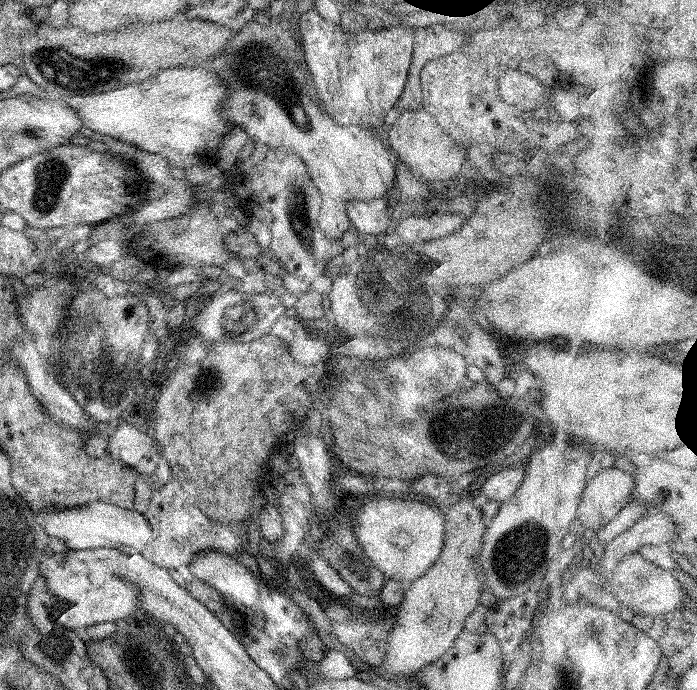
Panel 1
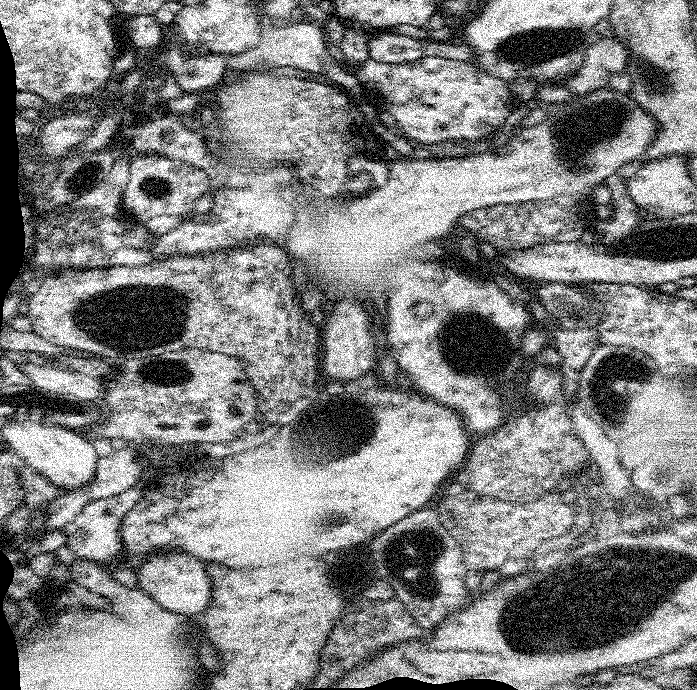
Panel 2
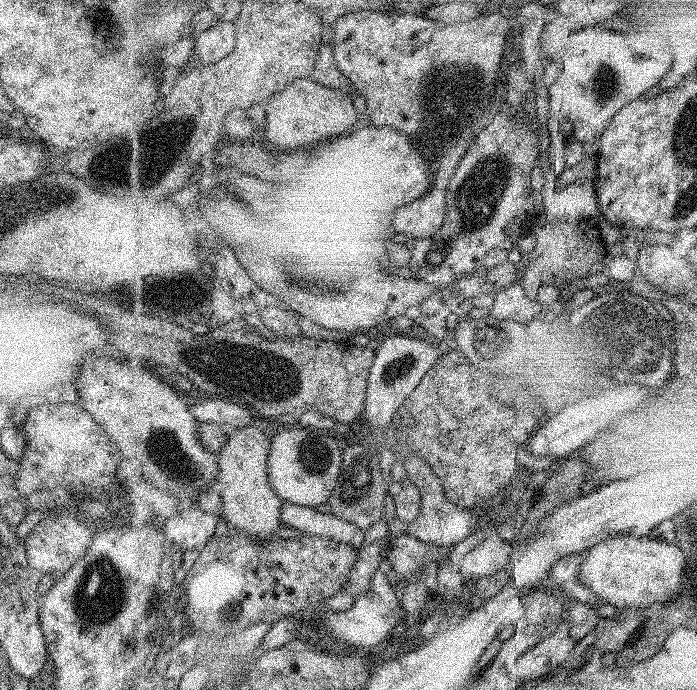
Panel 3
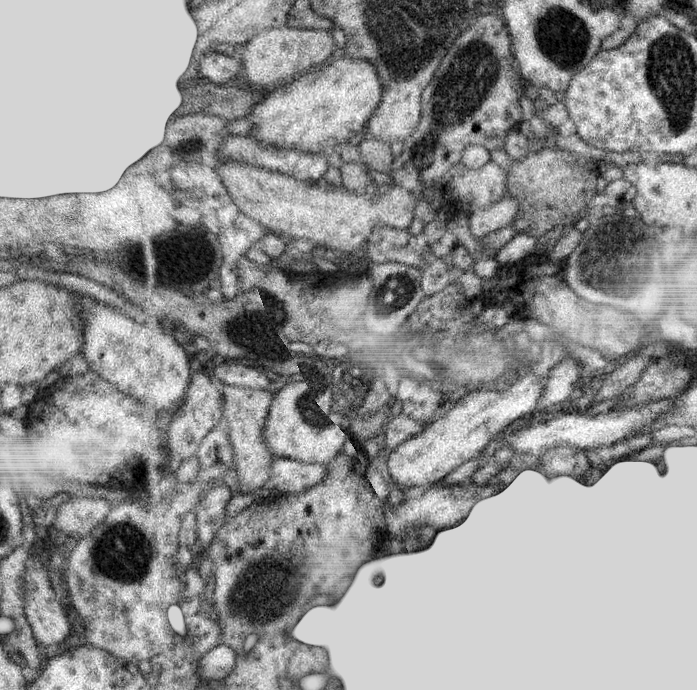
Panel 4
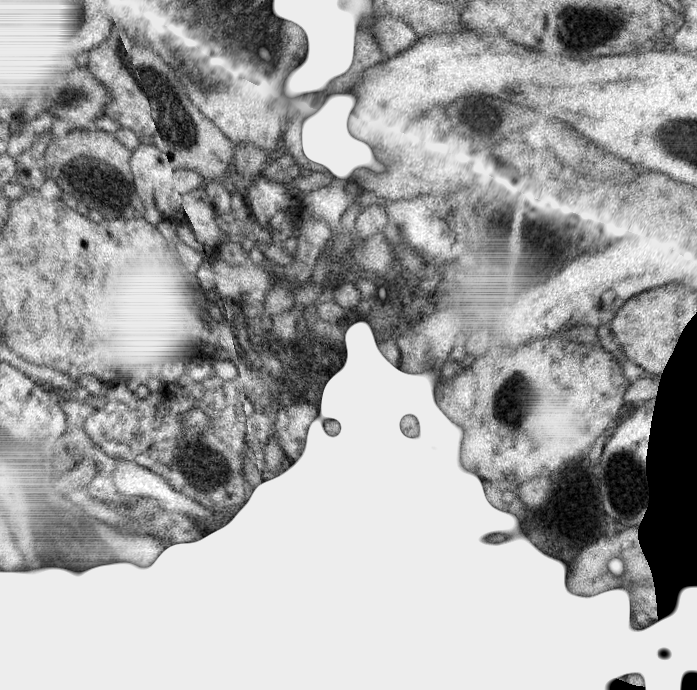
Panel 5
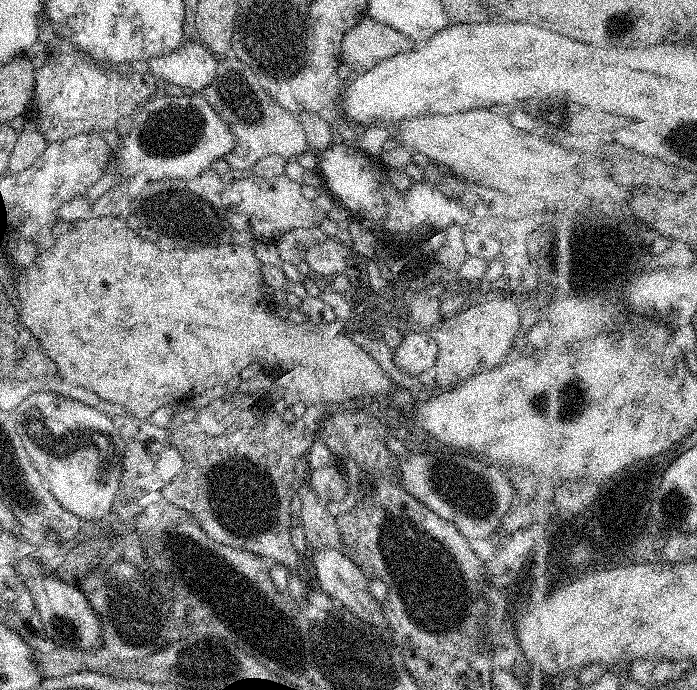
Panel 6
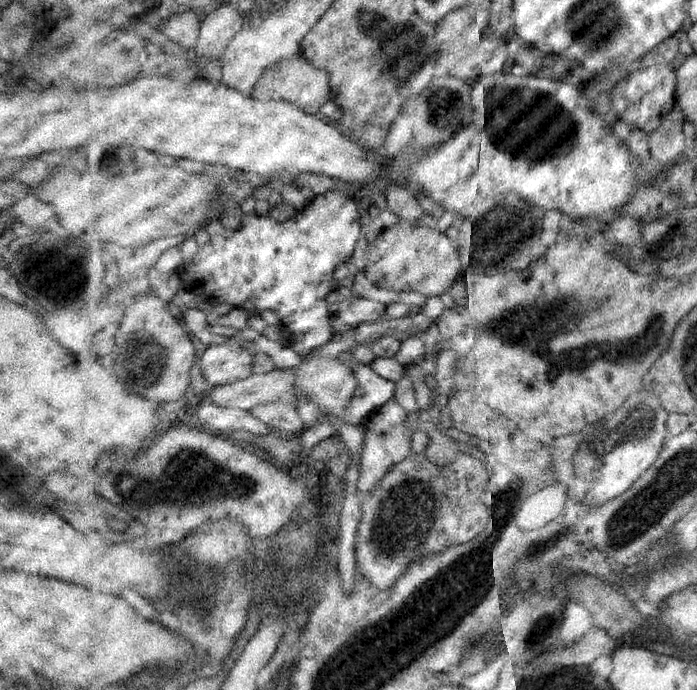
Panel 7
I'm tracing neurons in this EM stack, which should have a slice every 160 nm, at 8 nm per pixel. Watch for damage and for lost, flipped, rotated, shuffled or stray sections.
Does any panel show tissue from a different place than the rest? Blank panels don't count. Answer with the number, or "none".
2

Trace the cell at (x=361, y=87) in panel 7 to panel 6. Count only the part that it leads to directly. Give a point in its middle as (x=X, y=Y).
(x=289, y=32)

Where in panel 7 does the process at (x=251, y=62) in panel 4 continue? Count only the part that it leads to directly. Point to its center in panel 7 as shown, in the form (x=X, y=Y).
(x=296, y=80)

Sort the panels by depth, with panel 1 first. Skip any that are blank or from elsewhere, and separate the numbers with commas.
1, 3, 4, 5, 6, 7

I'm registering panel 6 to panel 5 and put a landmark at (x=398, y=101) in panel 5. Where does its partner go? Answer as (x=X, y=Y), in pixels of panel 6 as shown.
(x=437, y=84)

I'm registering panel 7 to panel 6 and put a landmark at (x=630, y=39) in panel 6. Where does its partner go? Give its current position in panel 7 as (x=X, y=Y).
(x=61, y=75)

